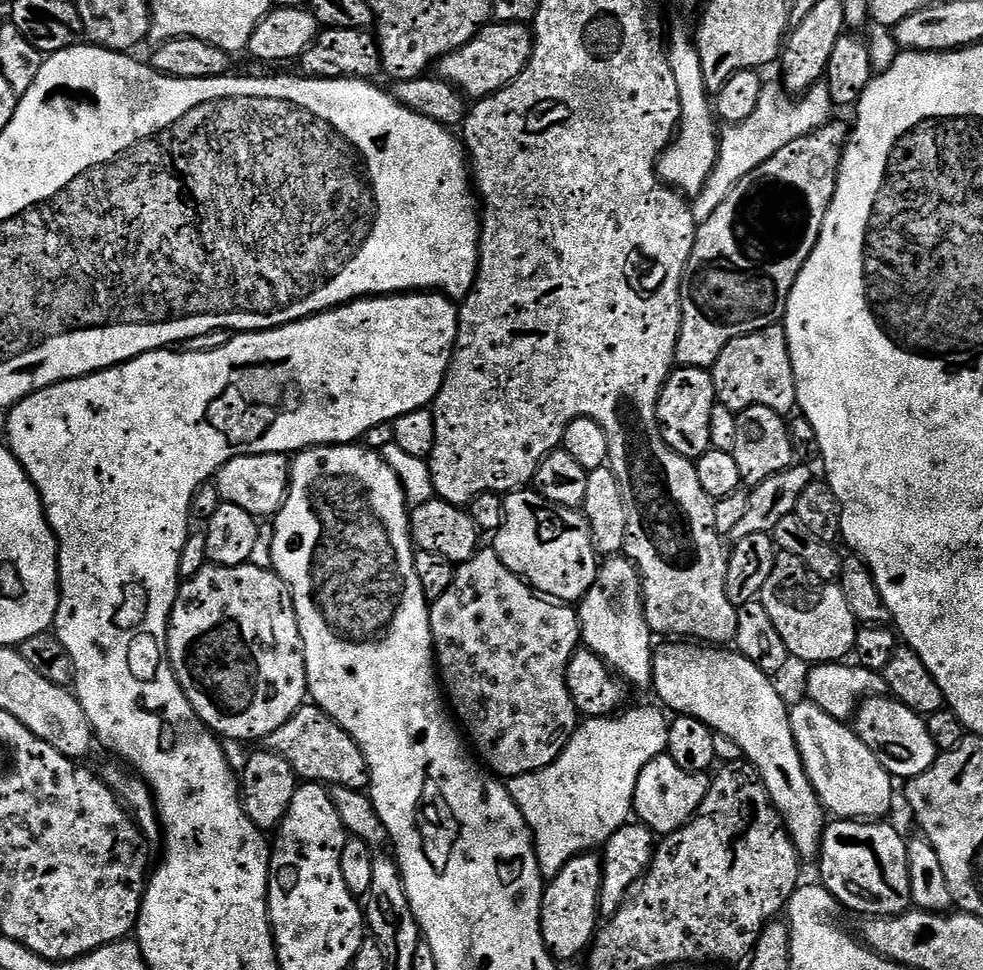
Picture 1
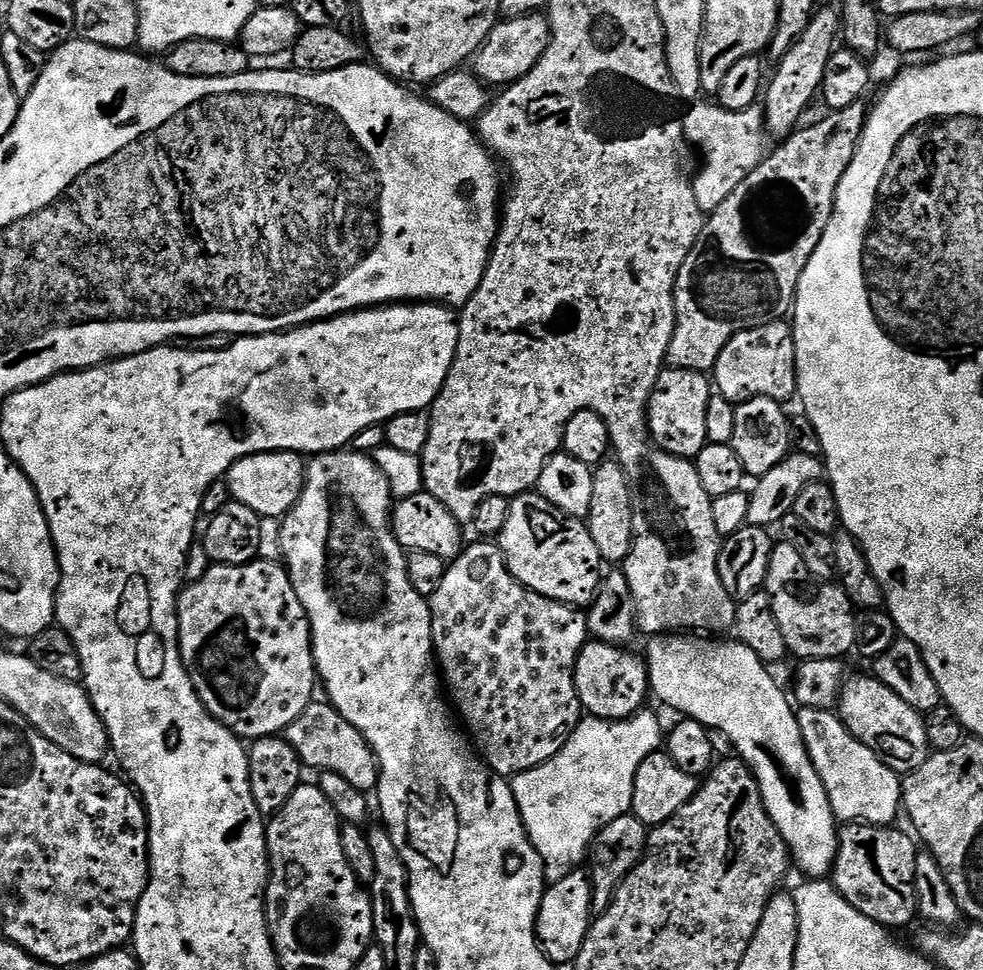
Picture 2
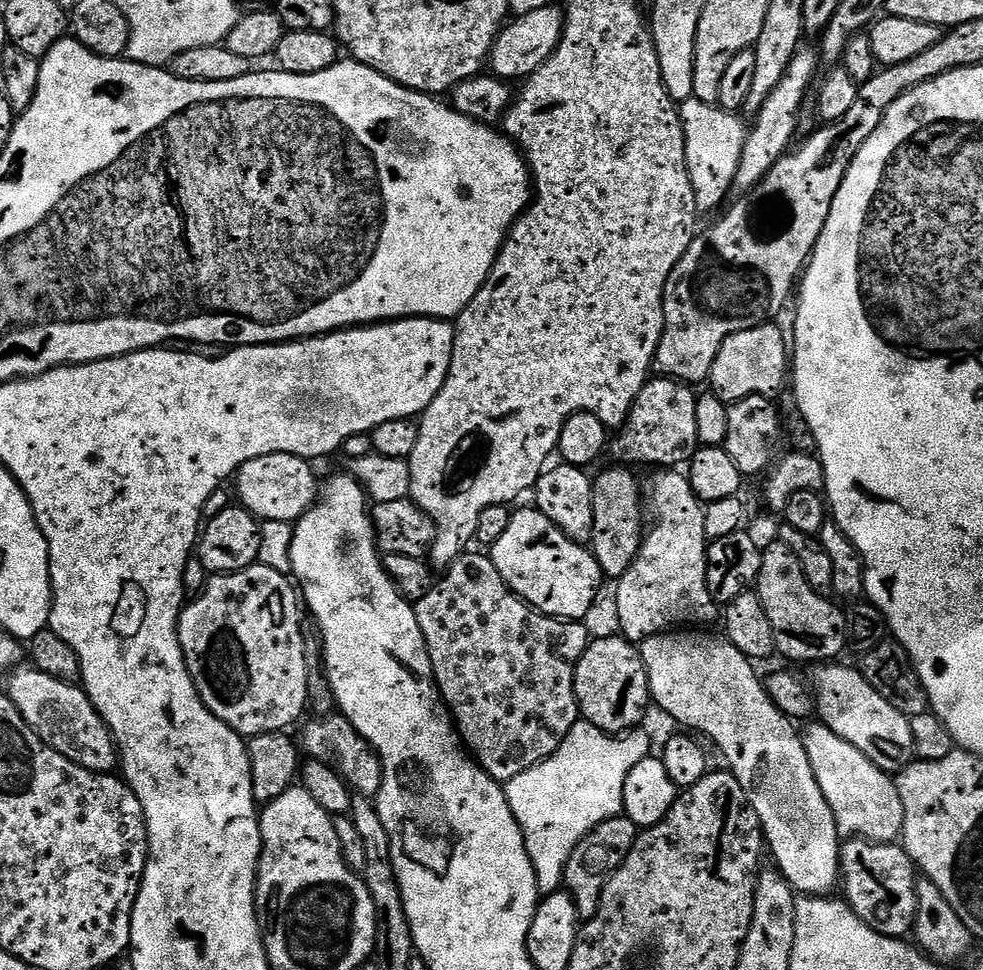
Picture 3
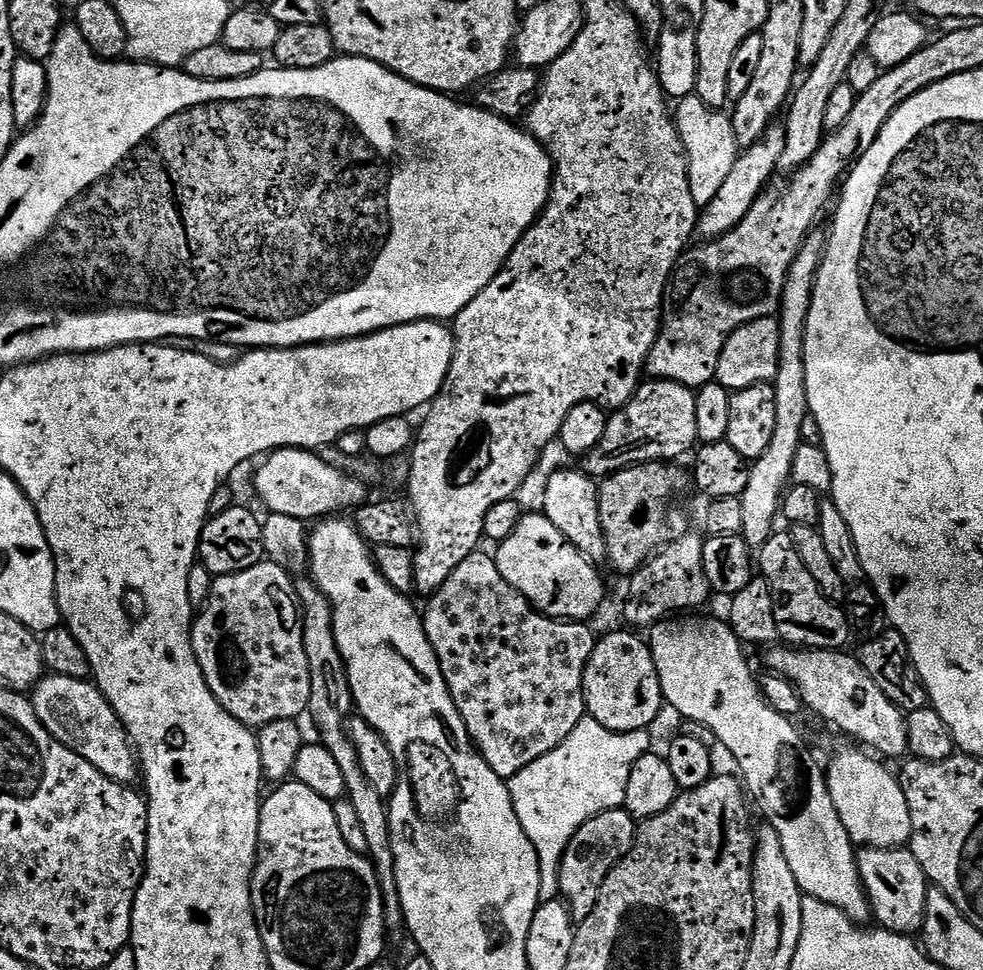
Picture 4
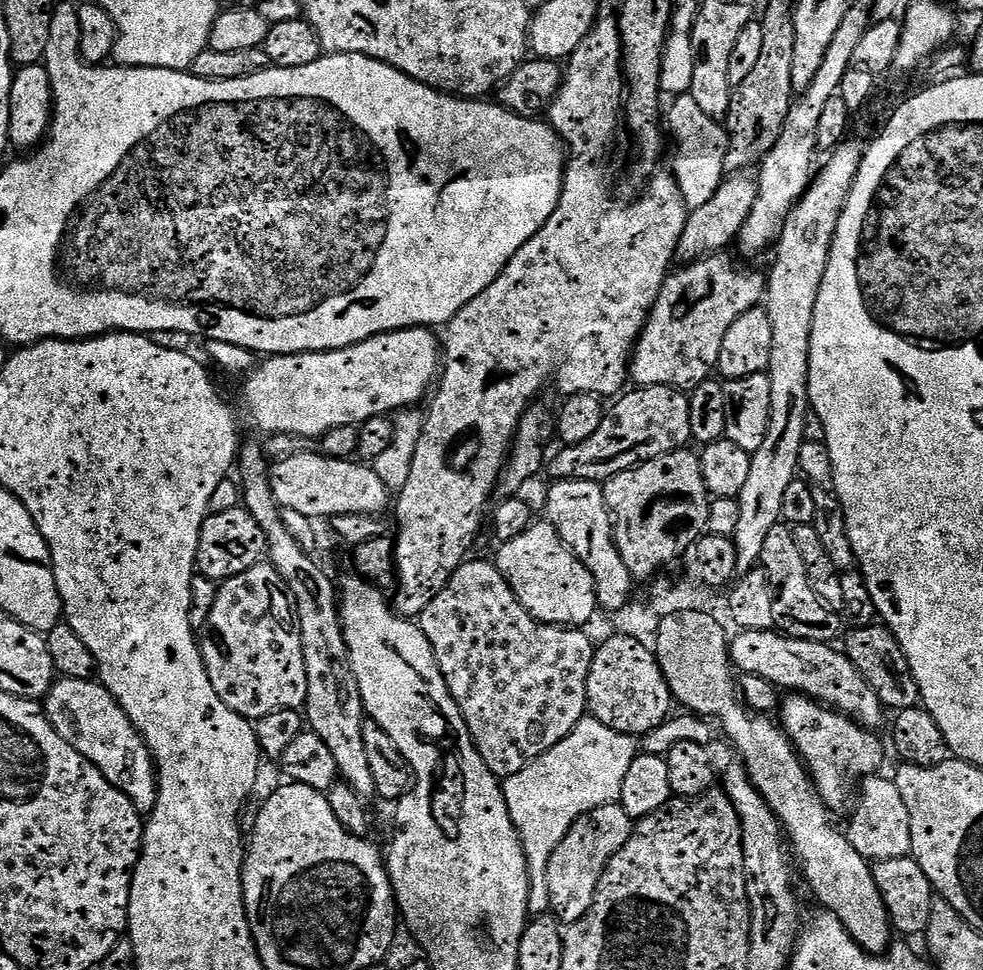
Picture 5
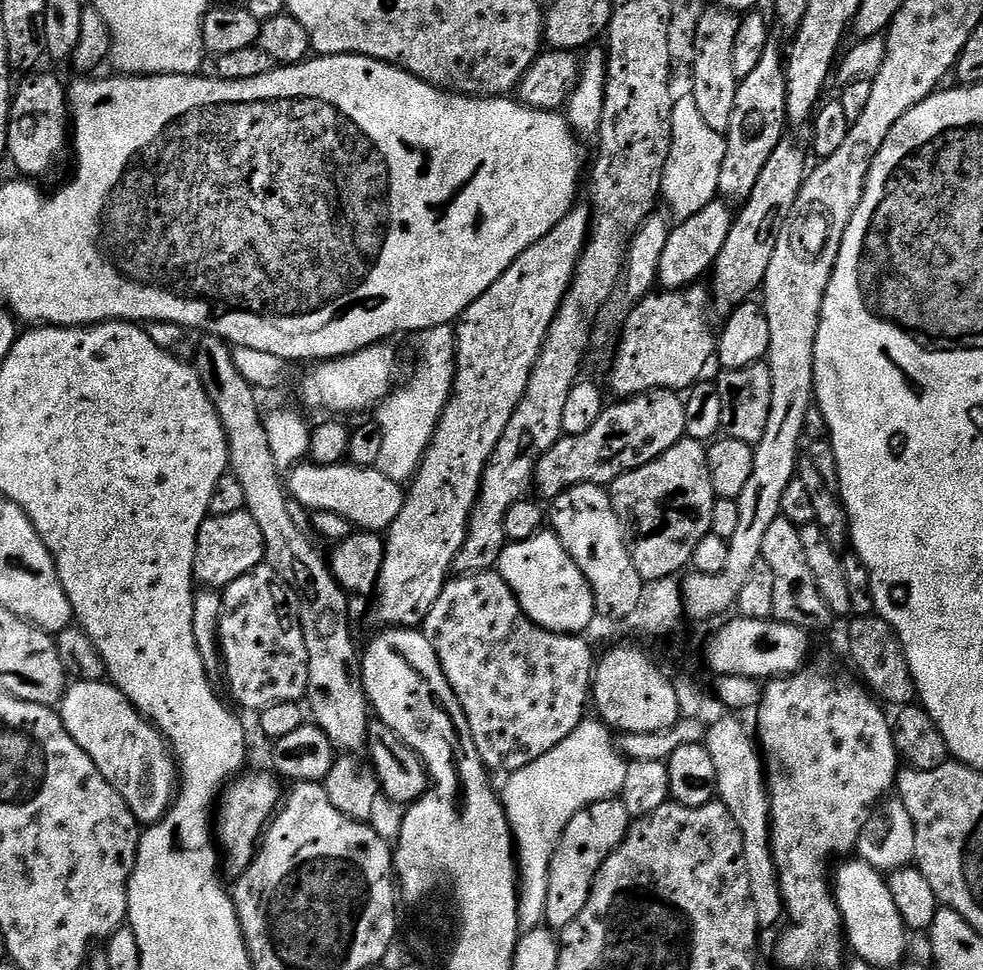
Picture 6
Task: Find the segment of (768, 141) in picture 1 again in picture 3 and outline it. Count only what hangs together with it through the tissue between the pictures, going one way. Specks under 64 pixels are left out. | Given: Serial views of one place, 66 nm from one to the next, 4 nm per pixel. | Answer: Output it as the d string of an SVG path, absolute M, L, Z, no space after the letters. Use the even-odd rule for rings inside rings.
M695 98L679 105L680 121L684 127L686 162L690 186L694 186L696 207L701 213L712 212L733 191L738 164L742 158L746 139L746 124L735 112L727 112L716 104L707 104Z

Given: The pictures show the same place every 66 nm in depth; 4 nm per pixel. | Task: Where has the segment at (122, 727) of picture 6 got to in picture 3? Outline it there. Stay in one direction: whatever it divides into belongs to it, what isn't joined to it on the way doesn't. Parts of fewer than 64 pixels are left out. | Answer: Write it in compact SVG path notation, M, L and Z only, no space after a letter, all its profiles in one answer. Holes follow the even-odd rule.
M20 666L11 673L6 695L13 700L24 721L58 754L70 758L91 772L113 771L118 764L118 749L108 725L90 702L88 693L76 684L67 684L34 666Z

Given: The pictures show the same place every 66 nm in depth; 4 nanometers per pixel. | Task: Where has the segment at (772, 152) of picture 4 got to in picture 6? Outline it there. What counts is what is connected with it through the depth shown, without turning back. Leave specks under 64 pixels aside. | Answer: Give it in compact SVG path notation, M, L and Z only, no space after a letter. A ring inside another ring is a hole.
M716 199L706 206L706 210L698 210L694 218L679 221L669 231L666 250L659 259L659 274L657 283L665 291L679 291L684 287L691 287L701 281L707 271L715 265L718 254L722 254L722 246L726 246L726 238L730 238L734 212L723 199Z

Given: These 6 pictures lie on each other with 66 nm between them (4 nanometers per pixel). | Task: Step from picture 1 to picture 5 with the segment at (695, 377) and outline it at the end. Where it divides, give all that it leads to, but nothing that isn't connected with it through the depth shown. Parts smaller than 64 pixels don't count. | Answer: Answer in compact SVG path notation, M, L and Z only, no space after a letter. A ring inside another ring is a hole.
M636 386L631 390L625 391L613 403L617 404L613 408L611 405L605 411L602 426L598 426L598 431L591 438L586 438L586 442L561 447L559 449L561 452L556 457L554 457L555 455L551 457L550 472L552 468L551 479L553 481L594 480L603 482L609 480L611 476L617 476L626 470L630 470L635 464L644 464L646 461L658 458L662 454L674 452L677 448L683 448L692 440L690 406L688 405L688 396L685 393L670 386L650 386L649 388Z

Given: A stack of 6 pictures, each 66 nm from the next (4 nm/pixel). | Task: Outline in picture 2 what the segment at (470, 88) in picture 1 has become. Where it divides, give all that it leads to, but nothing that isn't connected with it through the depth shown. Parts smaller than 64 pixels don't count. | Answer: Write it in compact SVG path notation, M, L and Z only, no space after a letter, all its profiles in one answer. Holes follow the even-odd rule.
M530 12L527 16L514 16L501 19L490 30L486 42L477 50L470 61L471 71L479 80L489 86L507 86L515 80L521 80L546 54L546 46L552 41L552 28L548 24L547 15L540 12Z

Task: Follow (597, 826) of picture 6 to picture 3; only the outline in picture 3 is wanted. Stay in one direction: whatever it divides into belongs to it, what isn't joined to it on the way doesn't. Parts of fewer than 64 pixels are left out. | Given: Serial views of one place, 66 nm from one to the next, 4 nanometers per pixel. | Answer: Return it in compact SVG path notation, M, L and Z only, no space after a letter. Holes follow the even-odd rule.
M621 814L602 822L590 835L582 838L582 842L578 842L564 871L563 887L574 898L581 921L586 922L598 910L604 893L604 883L620 867L620 863L634 846L637 835L638 829L634 821Z

